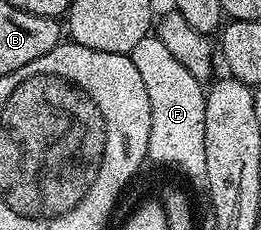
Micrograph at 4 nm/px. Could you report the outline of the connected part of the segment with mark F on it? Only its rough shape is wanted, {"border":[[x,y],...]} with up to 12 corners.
{"border":[[157,34],[128,54],[152,106],[147,157],[205,177],[203,81]]}

